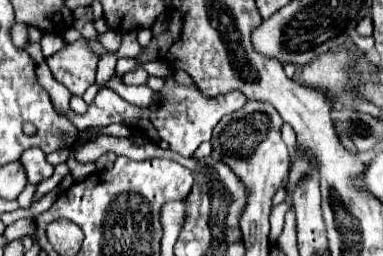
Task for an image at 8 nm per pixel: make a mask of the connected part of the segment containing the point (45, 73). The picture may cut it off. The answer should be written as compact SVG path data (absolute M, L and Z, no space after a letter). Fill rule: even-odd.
M45 62L39 64L39 68L37 68L37 78L39 78L41 86L49 92L55 110L59 110L59 112L63 112L63 114L71 112L71 106L69 106L71 94L69 94L69 90L65 90L65 86L61 86L61 84L53 78L53 74L51 74L51 70L49 70L49 66L47 66Z

